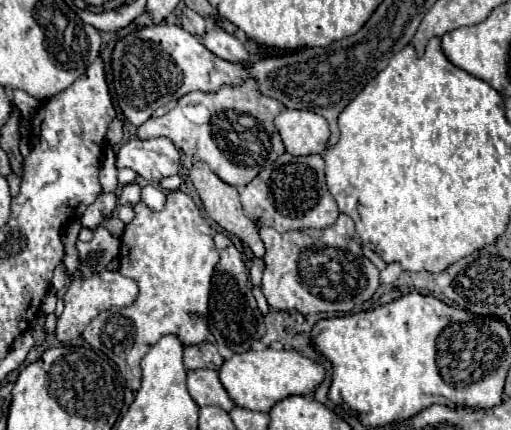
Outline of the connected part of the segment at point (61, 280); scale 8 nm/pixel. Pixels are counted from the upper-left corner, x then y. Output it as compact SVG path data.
M61 263L55 268L53 277L50 282L52 291L58 292L63 289L67 284L67 277L68 275L66 274L66 268L64 264Z

